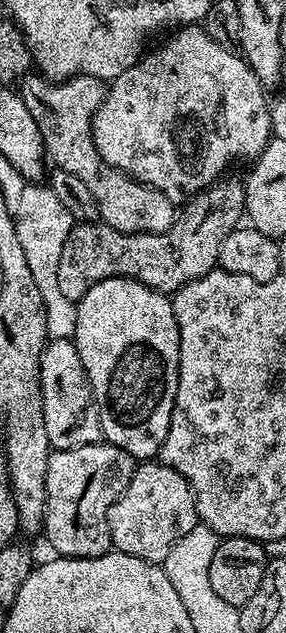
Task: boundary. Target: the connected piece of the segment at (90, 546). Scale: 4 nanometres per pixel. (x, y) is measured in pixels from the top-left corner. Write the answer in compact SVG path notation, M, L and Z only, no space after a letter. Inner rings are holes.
M103 440L92 446L51 453L45 472L47 507L43 513L42 533L47 534L47 542L56 555L96 558L112 549L107 513L121 492L125 492L136 465L136 459L131 458L129 452Z

